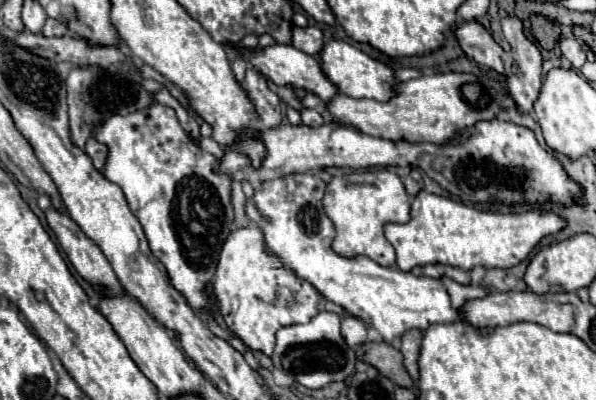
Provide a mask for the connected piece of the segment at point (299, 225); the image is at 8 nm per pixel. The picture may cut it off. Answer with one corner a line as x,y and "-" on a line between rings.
289,174
275,180
265,180
255,188
255,196
247,200
247,216
263,230
267,250
277,254
285,268
295,272
295,276
307,280
315,286
315,290
325,298
341,306
345,312
361,318
365,324
379,330
379,334
393,342
395,338
403,336
407,330
421,330
425,332
433,324
447,324
455,322
463,316
461,308
471,302
485,298
489,294
489,288
485,286
473,286
473,284
459,284
451,278
427,278
427,276
413,276
411,272
403,272
395,266
381,266
367,256
341,256
333,252
331,242
335,238
335,226
327,218
321,198
325,192
325,182
317,174

